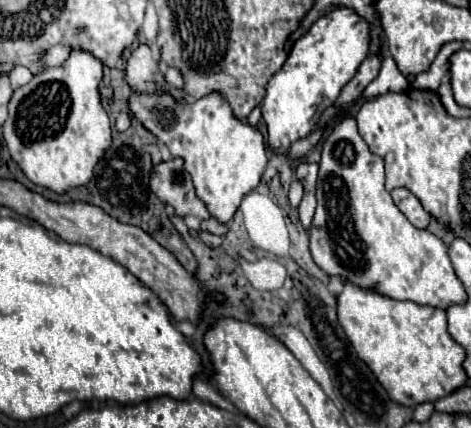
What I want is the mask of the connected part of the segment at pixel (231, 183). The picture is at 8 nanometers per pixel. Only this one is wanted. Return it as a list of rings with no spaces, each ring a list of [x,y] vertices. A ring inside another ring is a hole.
[[[139,45],[131,51],[125,67],[125,83],[133,89],[127,99],[129,113],[169,149],[171,157],[183,159],[183,169],[193,177],[197,197],[207,203],[215,219],[229,223],[243,195],[259,185],[267,165],[267,151],[259,129],[237,119],[219,91],[211,91],[195,101],[175,101],[165,89],[165,77],[149,45]]]

